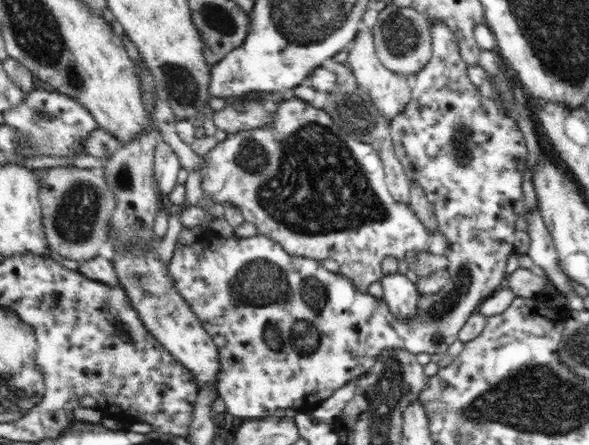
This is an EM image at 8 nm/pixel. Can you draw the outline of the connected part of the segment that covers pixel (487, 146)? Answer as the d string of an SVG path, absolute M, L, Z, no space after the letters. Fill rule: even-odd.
M433 20L430 23L432 55L429 63L414 73L412 77L412 97L407 103L407 107L398 113L390 121L390 132L393 147L397 158L400 160L404 173L407 175L408 183L417 182L423 192L425 198L433 204L433 211L436 215L438 229L442 234L445 234L449 249L443 254L448 261L448 274L450 280L437 292L428 296L419 294L419 303L417 303L416 314L412 318L399 320L395 314L390 311L388 304L384 299L377 299L373 295L365 291L359 291L355 284L347 277L343 277L340 273L333 273L325 270L321 262L316 259L309 259L305 256L289 255L276 241L269 239L269 236L257 233L252 237L229 236L209 237L200 235L196 241L190 245L183 245L177 241L173 256L168 264L169 274L175 282L175 288L179 290L179 294L189 303L193 313L197 314L197 318L203 324L205 331L212 337L218 349L218 358L220 370L216 375L216 386L218 387L218 396L221 396L225 402L226 409L231 415L235 415L242 419L260 418L273 416L273 412L279 409L293 408L297 411L310 413L324 399L331 397L336 389L345 385L348 381L357 380L361 375L365 375L366 371L379 359L381 351L386 348L405 349L411 353L437 353L445 355L447 348L451 343L458 339L459 330L463 327L466 319L479 311L479 306L486 298L489 298L495 291L504 286L507 274L505 267L507 257L510 253L515 252L513 242L516 239L515 221L519 215L525 213L525 202L523 192L521 191L521 183L523 183L523 173L527 169L527 148L525 147L525 137L521 132L517 122L507 114L501 114L499 111L500 105L489 97L484 97L480 93L480 89L475 87L467 74L468 64L460 55L460 50L457 44L456 34L452 31L452 27L442 23L441 20ZM275 328L281 333L281 341L283 348L281 352L275 351Z

